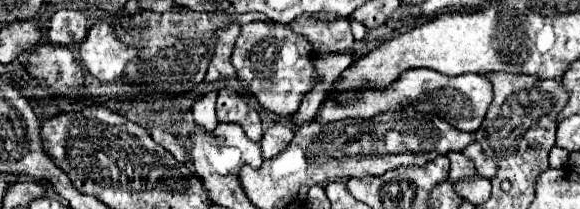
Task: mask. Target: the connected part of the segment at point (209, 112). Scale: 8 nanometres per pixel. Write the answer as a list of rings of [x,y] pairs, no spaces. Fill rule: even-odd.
[[[209,93],[201,99],[195,99],[195,105],[193,105],[193,117],[195,117],[195,125],[207,133],[213,133],[215,131],[215,125],[219,123],[217,121],[217,115],[215,115],[215,99],[217,95],[215,93]]]

